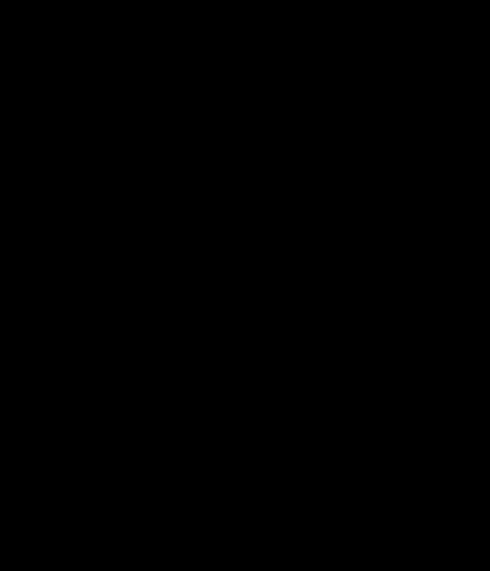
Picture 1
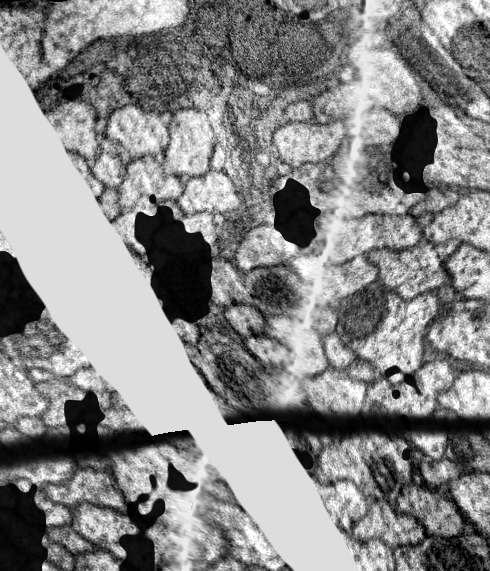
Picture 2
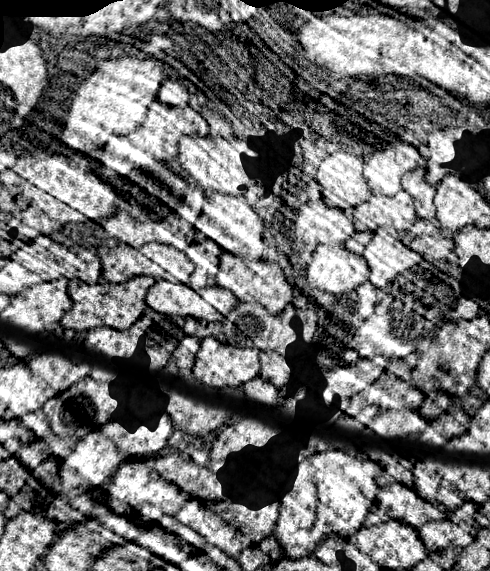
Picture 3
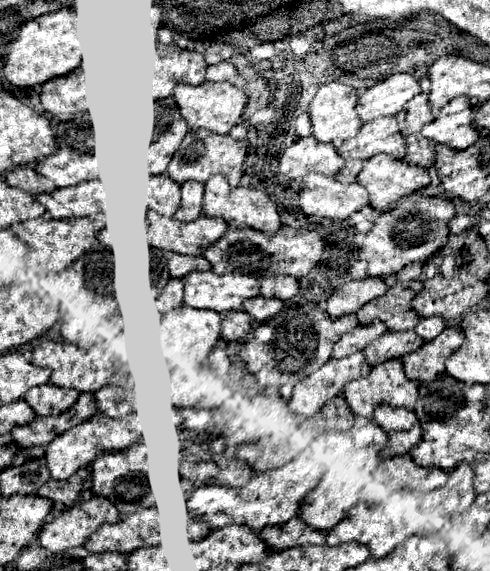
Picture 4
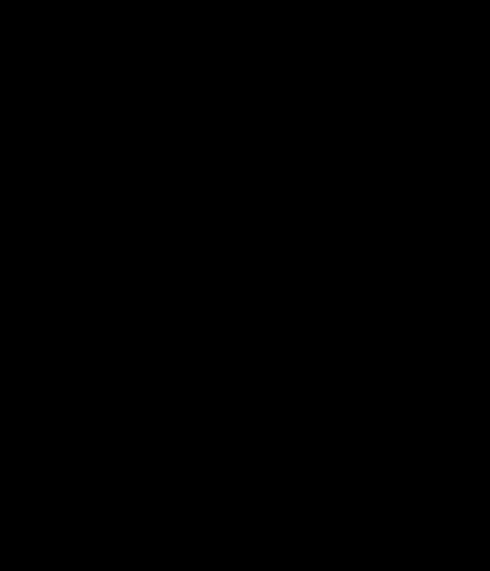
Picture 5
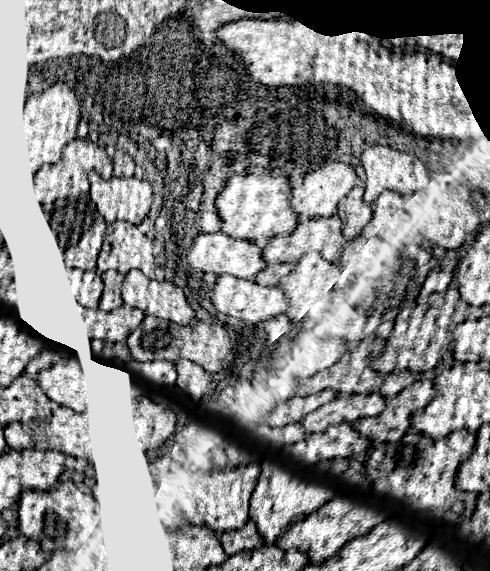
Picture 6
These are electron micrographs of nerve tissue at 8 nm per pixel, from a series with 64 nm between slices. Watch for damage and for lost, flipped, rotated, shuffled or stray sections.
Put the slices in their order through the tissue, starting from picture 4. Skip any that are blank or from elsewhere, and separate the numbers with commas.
4, 2, 6, 3

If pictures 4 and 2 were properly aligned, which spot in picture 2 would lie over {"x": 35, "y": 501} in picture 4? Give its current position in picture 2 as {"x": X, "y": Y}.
{"x": 458, "y": 480}

